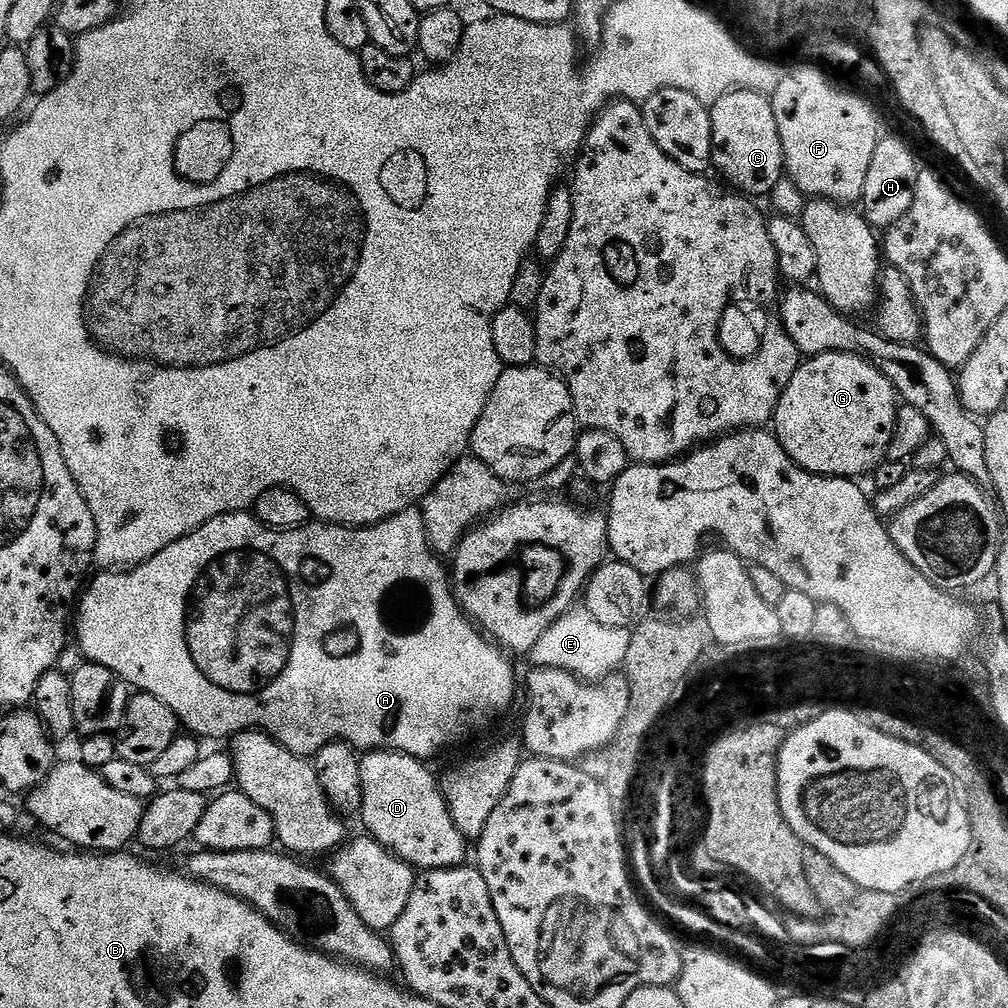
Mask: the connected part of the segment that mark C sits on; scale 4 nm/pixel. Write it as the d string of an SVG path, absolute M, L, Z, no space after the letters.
M738 90L711 101L710 111L712 168L720 171L735 191L749 198L771 197L774 185L786 174L782 138L778 138L771 99L762 92Z

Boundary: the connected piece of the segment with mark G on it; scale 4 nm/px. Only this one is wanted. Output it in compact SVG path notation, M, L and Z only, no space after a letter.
M827 352L805 359L800 369L790 378L790 386L782 394L774 417L774 435L786 454L798 467L816 476L861 478L875 473L886 460L888 447L896 429L898 397L896 387L872 365L854 354Z

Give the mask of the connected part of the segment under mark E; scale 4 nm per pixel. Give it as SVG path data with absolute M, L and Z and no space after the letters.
M573 610L567 612L562 618L558 618L538 638L530 653L530 662L532 668L557 668L566 670L570 674L580 677L589 682L603 682L613 675L623 665L626 658L626 650L630 650L631 631L628 628L607 628L601 622L596 622L594 618L585 610Z

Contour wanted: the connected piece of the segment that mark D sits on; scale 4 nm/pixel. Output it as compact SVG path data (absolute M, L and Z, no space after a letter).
M368 750L360 756L362 770L362 806L359 819L364 819L363 831L377 840L383 848L393 852L399 860L404 860L417 870L429 868L458 868L465 863L464 835L454 826L454 818L450 818L448 803L444 801L441 781L436 780L429 765L423 760L416 760L401 752L391 750Z

